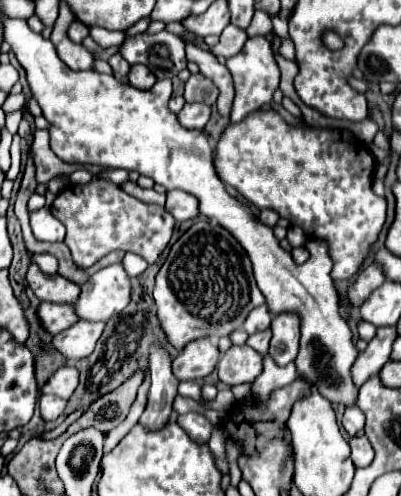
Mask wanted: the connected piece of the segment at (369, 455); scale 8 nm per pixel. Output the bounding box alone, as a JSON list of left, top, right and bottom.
[350,436,374,468]

